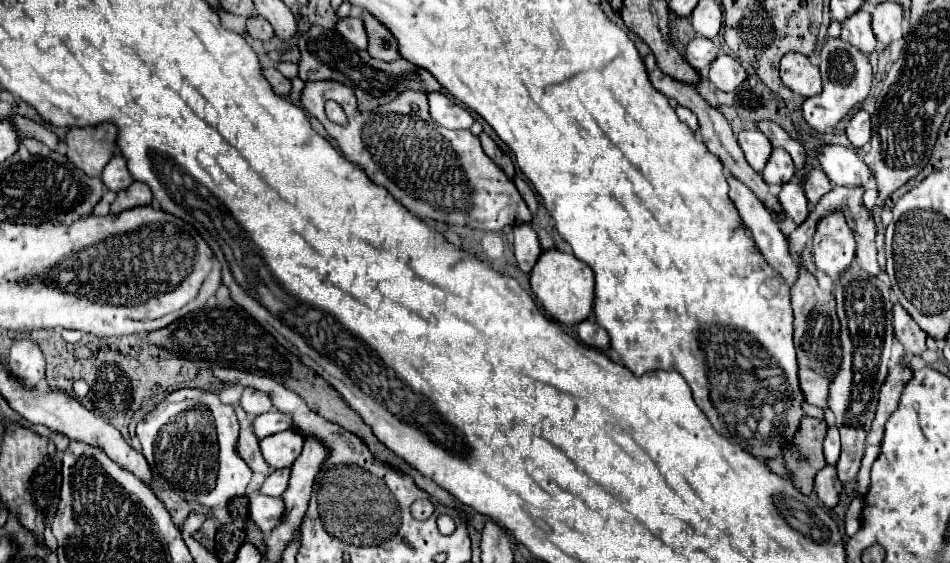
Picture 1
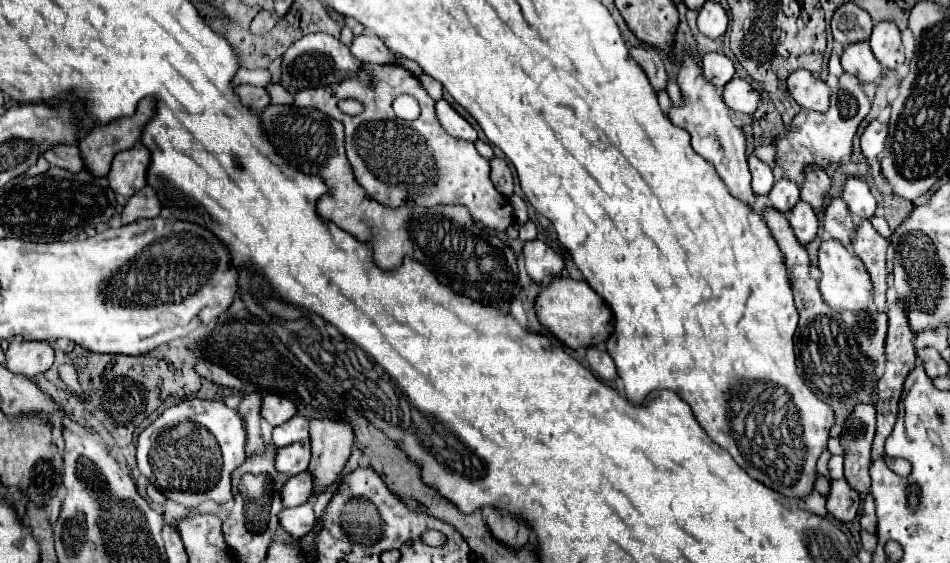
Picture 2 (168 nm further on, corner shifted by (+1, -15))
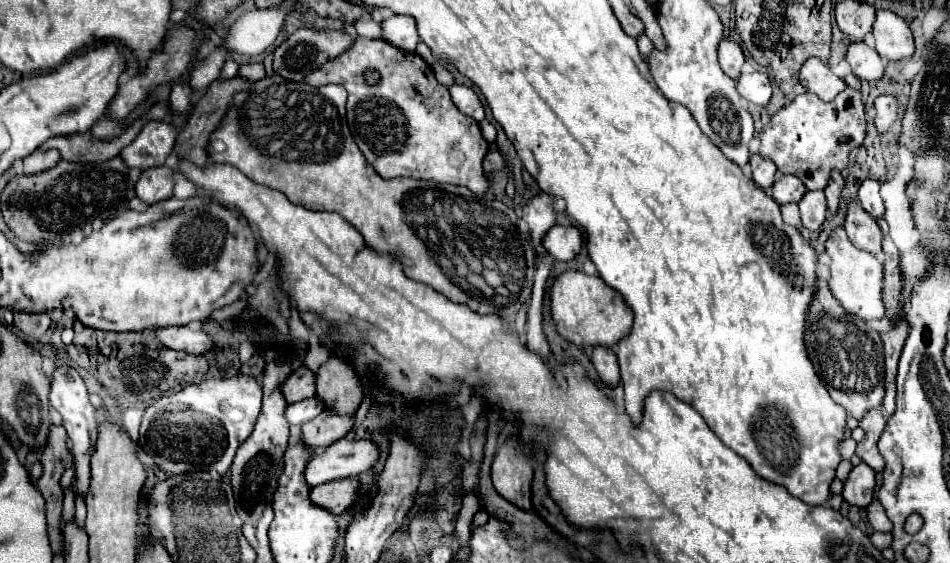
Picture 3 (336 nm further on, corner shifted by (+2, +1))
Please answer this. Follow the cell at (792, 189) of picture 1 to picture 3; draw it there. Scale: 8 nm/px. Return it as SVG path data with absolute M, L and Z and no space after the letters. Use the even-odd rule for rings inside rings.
M822 190L806 192L806 196L800 200L798 206L800 206L804 228L814 232L824 224L826 212L828 212L828 204L826 204L826 196L824 196Z

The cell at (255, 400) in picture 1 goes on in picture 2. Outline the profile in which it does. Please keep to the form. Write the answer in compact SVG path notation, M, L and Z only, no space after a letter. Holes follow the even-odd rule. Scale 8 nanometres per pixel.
M267 394L263 396L263 404L261 404L261 418L271 424L271 426L281 426L283 422L291 420L297 414L297 408L291 400L287 400L285 396L277 396L277 394Z

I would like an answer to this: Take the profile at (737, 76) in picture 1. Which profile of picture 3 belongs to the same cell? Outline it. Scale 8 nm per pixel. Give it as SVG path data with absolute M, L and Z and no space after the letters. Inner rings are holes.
M744 72L738 80L738 92L748 102L766 106L772 96L772 84L770 84L770 78L762 72L752 72L752 74Z

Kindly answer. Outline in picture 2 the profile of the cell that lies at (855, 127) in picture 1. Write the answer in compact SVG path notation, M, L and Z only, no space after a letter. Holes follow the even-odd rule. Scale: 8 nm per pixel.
M873 120L861 134L861 152L867 160L873 160L877 158L877 154L883 150L883 144L885 144L885 138L887 138L887 124L879 122L879 120Z

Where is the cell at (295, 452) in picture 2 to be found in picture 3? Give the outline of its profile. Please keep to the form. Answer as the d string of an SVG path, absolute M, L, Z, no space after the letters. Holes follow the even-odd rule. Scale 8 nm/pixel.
M328 408L302 426L302 440L312 448L326 448L332 442L344 438L354 428L354 424L354 414L338 414Z

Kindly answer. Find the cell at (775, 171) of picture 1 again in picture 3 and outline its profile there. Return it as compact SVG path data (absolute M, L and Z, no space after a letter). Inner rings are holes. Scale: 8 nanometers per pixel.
M788 174L788 176L778 176L778 180L774 182L774 186L770 188L772 198L778 204L788 204L788 202L800 202L802 196L806 194L806 186L802 184L802 180L798 180L796 176Z

